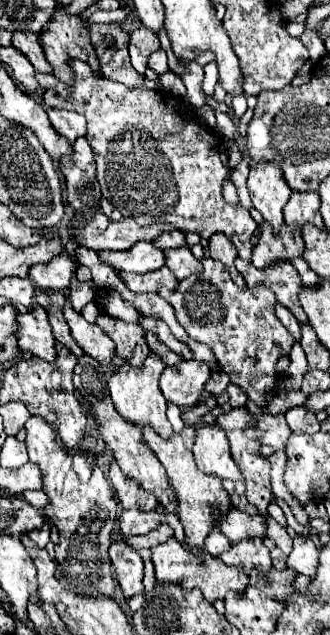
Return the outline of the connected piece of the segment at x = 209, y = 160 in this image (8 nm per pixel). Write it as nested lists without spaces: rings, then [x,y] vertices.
[[[72,59],[70,67],[74,71],[74,87],[64,87],[60,93],[56,89],[46,89],[44,105],[70,109],[82,113],[88,119],[86,139],[94,153],[96,179],[100,183],[102,197],[108,199],[124,217],[132,217],[138,225],[144,227],[154,223],[170,223],[182,233],[192,231],[204,239],[208,239],[210,233],[220,231],[234,243],[240,258],[250,261],[250,237],[254,235],[258,225],[250,217],[248,209],[244,209],[242,205],[228,205],[224,201],[222,187],[224,181],[230,177],[230,169],[220,159],[219,145],[223,141],[198,119],[194,107],[162,89],[154,91],[144,85],[130,89],[122,83],[110,81],[100,71],[94,71],[88,63],[82,63],[78,59]]]

